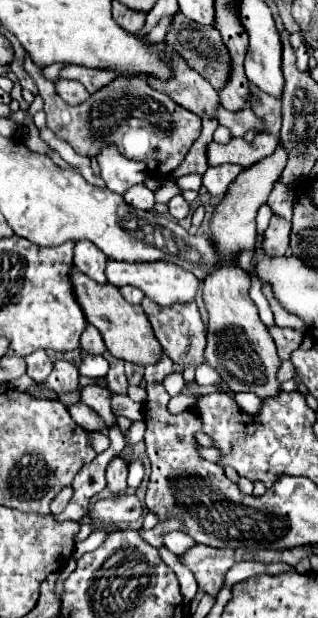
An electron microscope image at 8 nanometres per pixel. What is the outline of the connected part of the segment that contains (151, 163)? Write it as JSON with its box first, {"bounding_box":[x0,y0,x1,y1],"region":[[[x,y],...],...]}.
{"bounding_box":[24,52,202,178],"region":[[[28,52],[24,54],[24,66],[26,70],[30,70],[30,76],[36,80],[38,92],[44,98],[44,112],[48,116],[48,128],[64,138],[78,154],[82,156],[96,156],[98,150],[106,144],[116,144],[120,148],[120,152],[132,160],[144,160],[148,164],[148,172],[154,174],[154,178],[166,178],[172,170],[178,168],[178,164],[184,160],[184,156],[188,154],[190,146],[194,144],[194,140],[200,136],[202,132],[202,122],[200,118],[196,118],[196,114],[192,114],[190,110],[180,108],[176,102],[172,102],[172,98],[168,98],[166,94],[154,90],[152,86],[148,86],[142,78],[130,78],[130,84],[110,84],[110,88],[102,88],[96,92],[96,98],[92,96],[92,100],[78,104],[78,106],[70,106],[66,104],[58,94],[56,94],[56,86],[52,80],[46,80],[44,68],[36,66],[30,58]]]}

